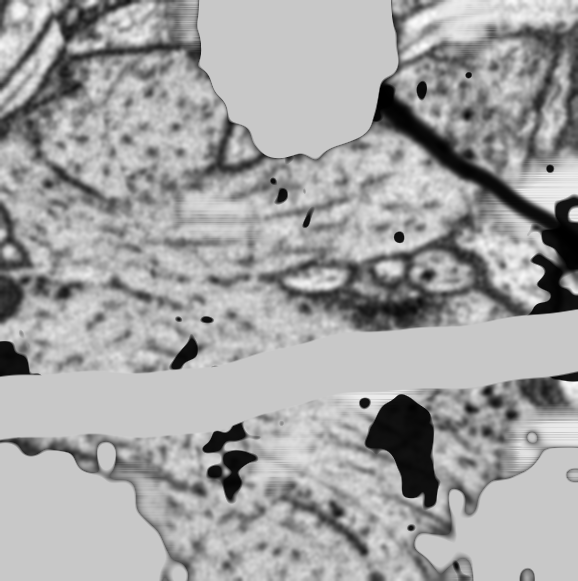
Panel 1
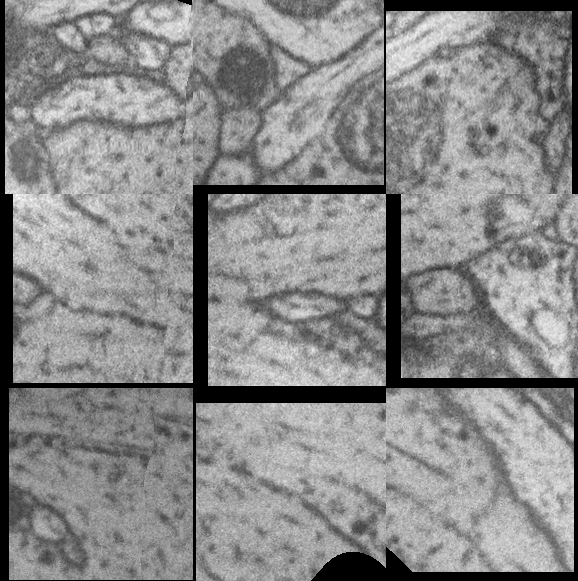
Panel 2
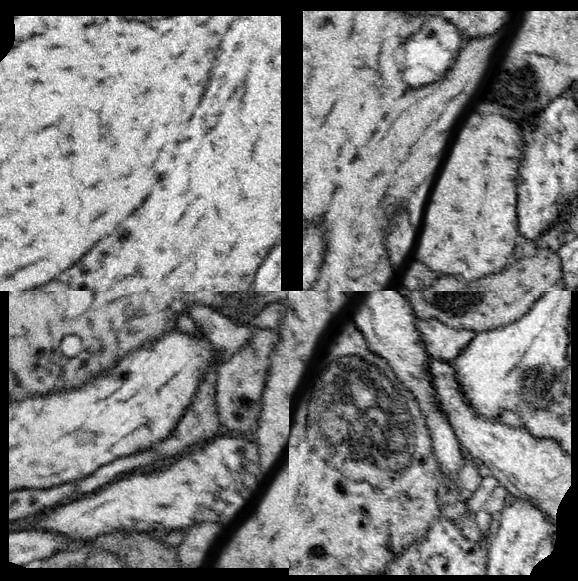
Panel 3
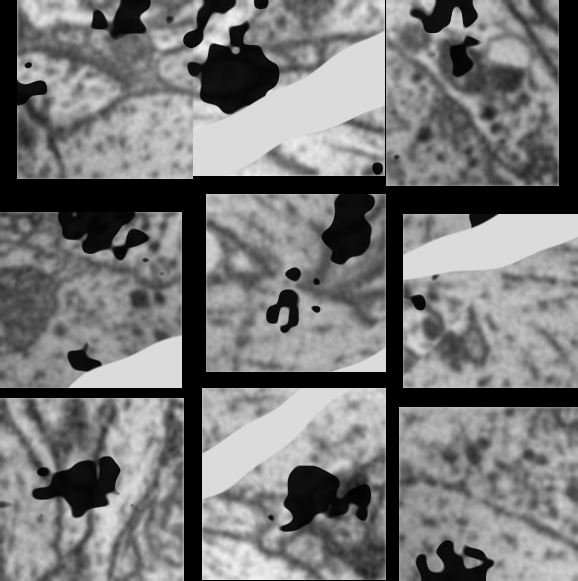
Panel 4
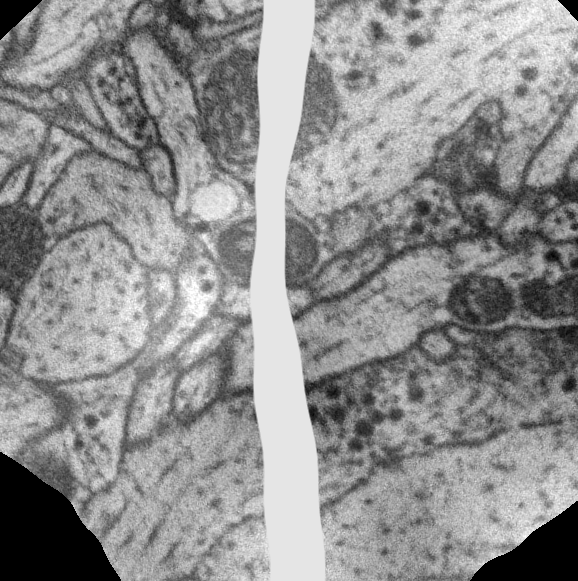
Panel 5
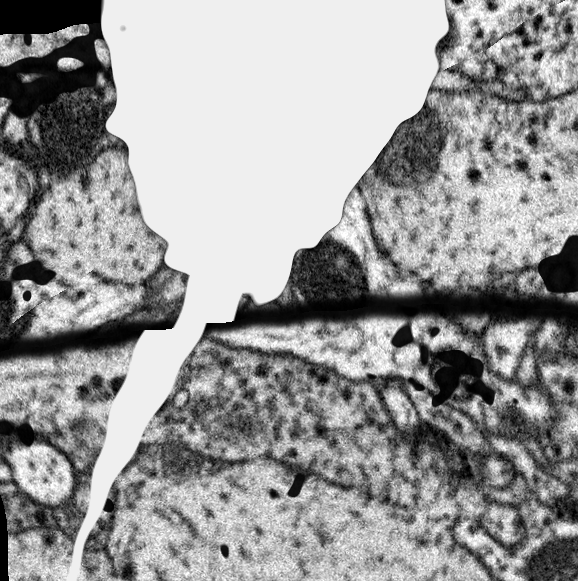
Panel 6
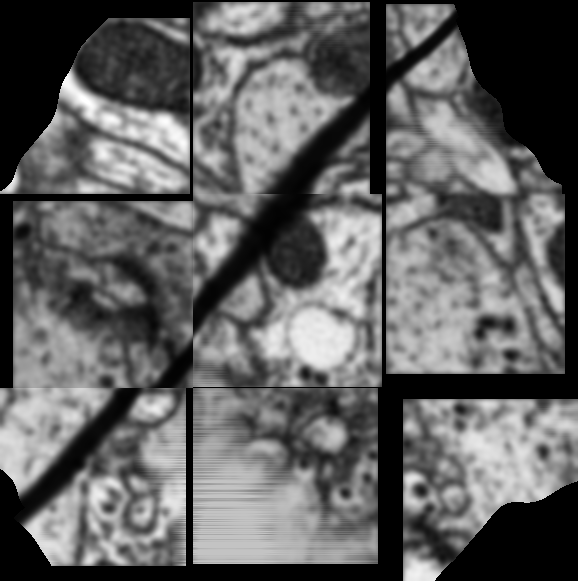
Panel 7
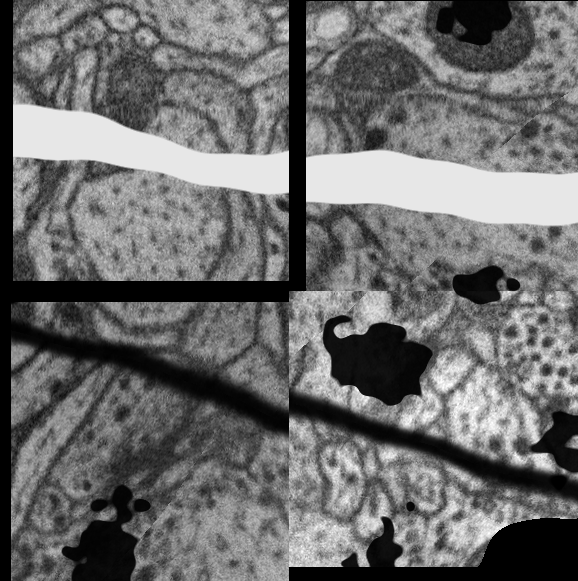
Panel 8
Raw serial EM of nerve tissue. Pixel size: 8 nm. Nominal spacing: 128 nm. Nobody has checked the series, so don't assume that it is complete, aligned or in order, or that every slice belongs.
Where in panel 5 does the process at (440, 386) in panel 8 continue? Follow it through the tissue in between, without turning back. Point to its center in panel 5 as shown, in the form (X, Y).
(488, 211)

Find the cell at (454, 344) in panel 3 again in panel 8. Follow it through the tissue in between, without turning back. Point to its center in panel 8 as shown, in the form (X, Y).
(316, 139)

